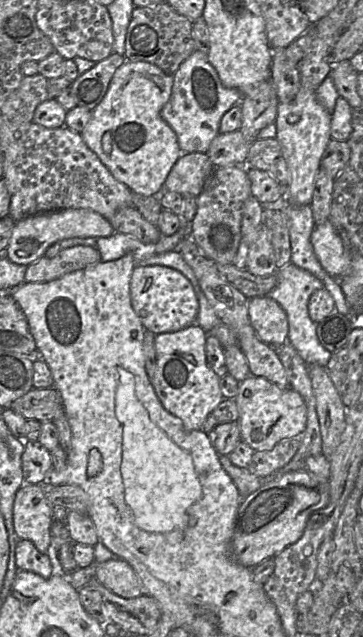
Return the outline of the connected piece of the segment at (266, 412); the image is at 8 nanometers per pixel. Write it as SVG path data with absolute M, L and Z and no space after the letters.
M248 376L239 382L235 397L241 441L254 451L269 450L284 439L301 437L306 429L307 407L301 395L291 388L280 389L262 377Z

